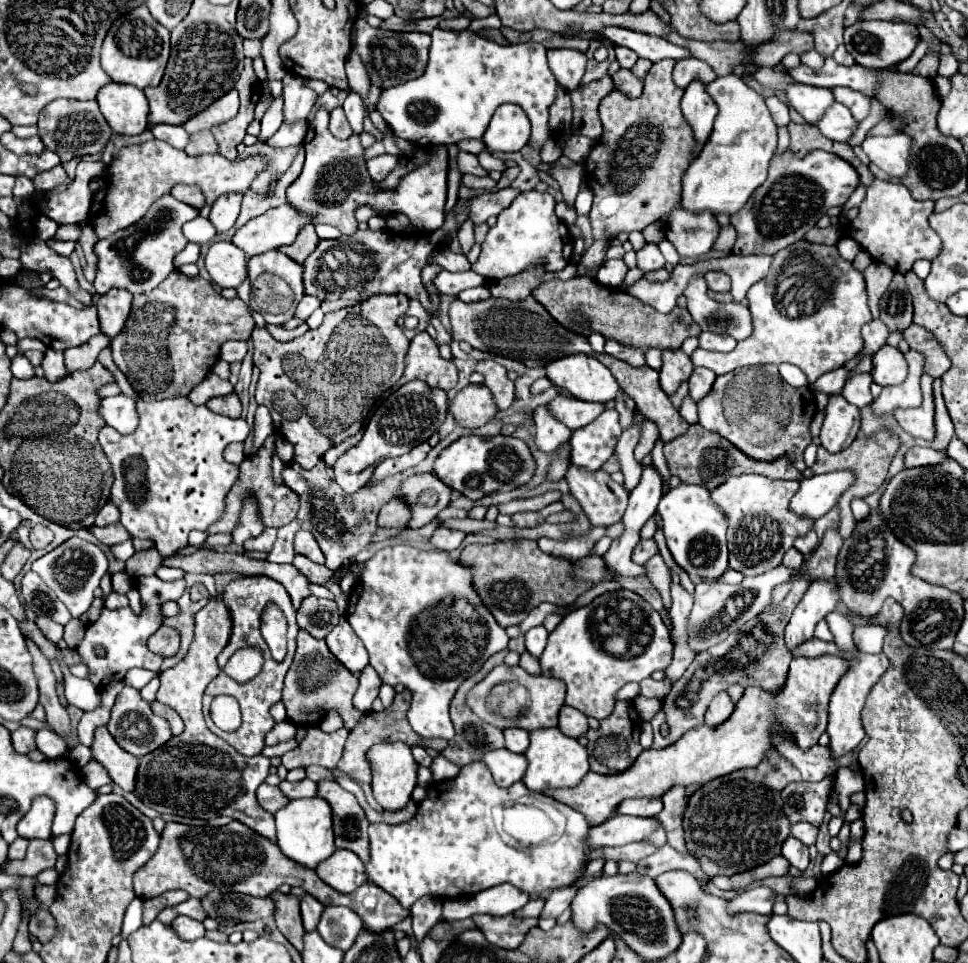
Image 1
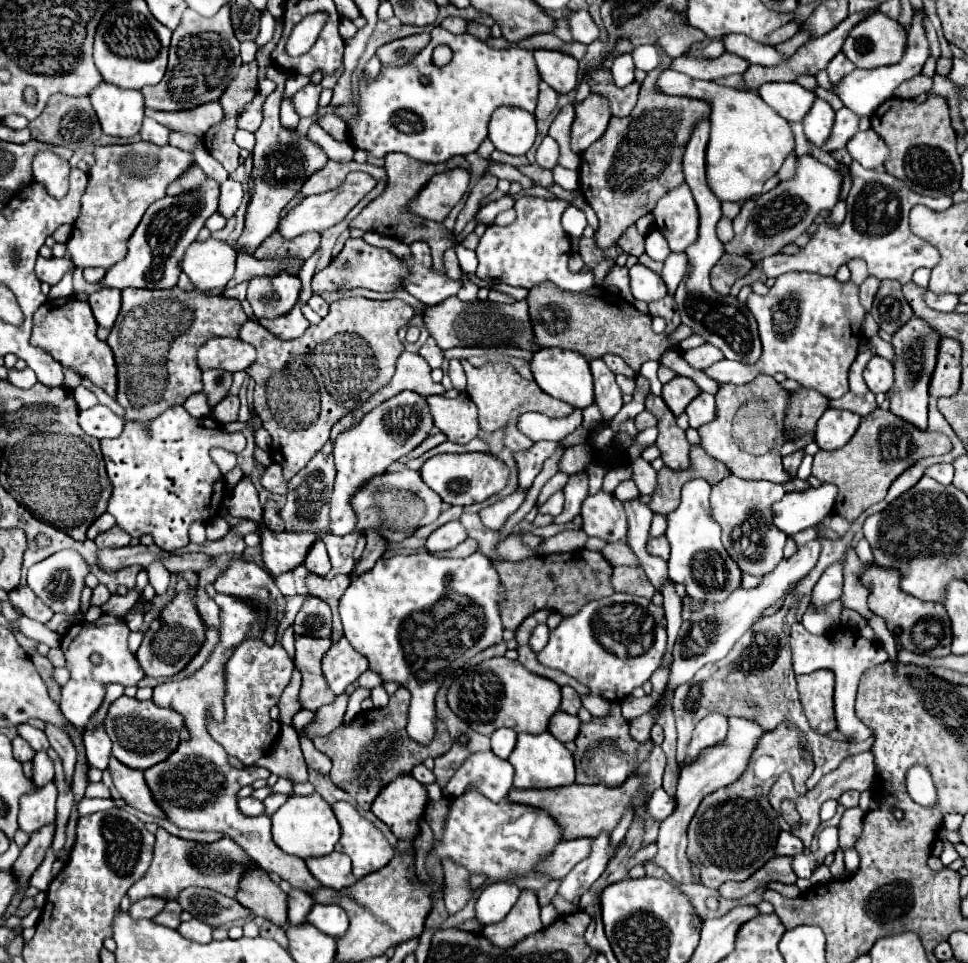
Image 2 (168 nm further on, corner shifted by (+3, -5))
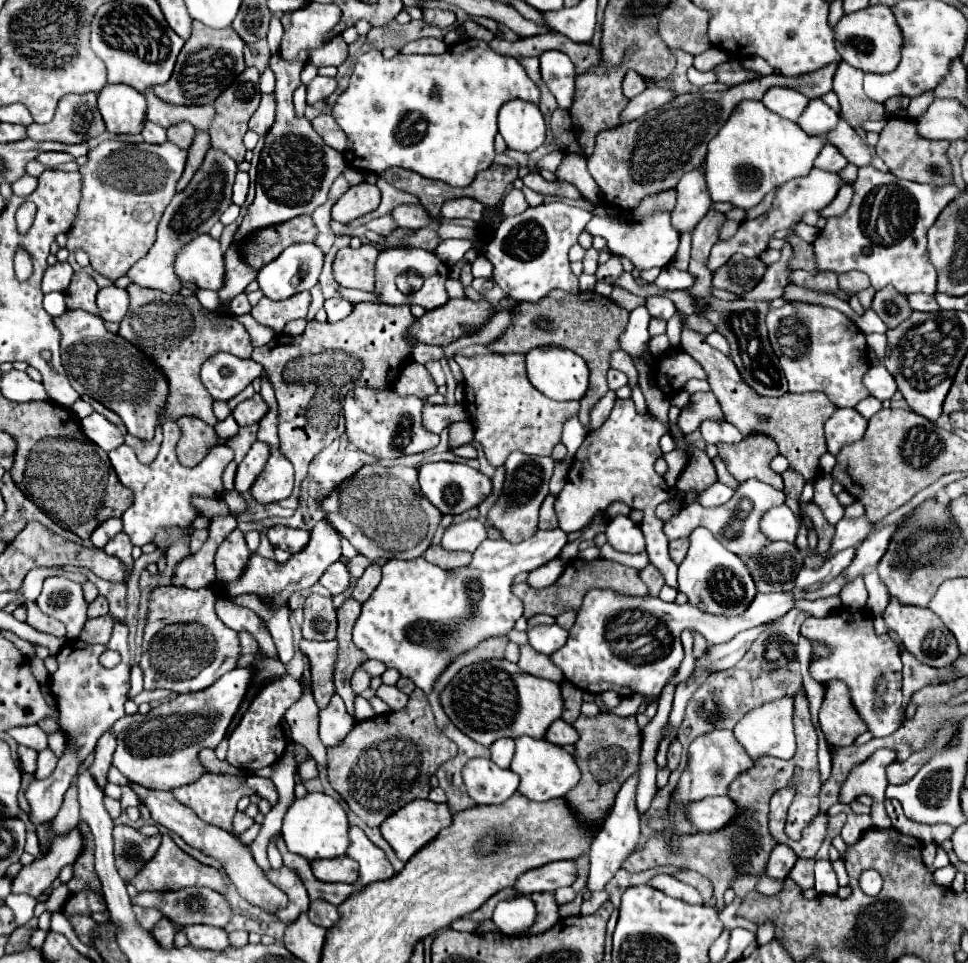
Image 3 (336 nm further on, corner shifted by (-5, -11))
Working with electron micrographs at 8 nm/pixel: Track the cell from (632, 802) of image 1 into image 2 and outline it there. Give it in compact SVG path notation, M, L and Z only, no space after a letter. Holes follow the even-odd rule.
M656 789L652 799L646 803L646 809L654 819L662 821L676 809L676 797L668 795L664 789Z

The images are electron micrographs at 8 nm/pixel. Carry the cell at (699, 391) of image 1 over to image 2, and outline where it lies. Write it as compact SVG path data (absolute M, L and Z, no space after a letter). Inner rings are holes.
M700 393L694 403L690 403L690 407L686 409L690 427L698 429L710 421L716 419L716 403L714 403L714 395L708 393Z

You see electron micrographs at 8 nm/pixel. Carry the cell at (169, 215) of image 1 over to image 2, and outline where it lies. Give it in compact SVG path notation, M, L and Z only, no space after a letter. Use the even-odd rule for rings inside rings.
M206 177L206 183L202 183L198 191L186 191L186 195L178 195L178 197L166 195L164 199L158 199L156 203L152 203L146 209L140 225L136 227L134 235L128 241L128 255L108 269L100 285L114 287L114 289L126 289L126 287L170 289L174 287L182 273L180 261L184 257L184 251L198 237L206 219L218 209L218 195L220 195L218 183L212 177Z

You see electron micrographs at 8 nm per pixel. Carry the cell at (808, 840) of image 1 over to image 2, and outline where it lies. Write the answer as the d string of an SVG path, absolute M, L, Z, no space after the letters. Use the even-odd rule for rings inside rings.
M790 831L780 833L776 841L776 855L798 855L804 853L804 845L798 837L794 837Z

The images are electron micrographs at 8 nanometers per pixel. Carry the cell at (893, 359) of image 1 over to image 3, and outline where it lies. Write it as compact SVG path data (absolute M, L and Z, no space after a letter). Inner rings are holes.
M884 365L870 367L866 371L864 385L870 391L870 395L876 397L878 401L892 399L892 395L896 393L896 381L894 381L894 377L888 373L888 369Z

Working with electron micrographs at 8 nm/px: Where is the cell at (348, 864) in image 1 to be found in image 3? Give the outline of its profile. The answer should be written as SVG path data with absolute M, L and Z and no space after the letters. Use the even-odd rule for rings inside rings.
M336 857L336 859L318 859L312 861L312 871L316 879L326 883L356 883L358 879L358 863L350 857Z

